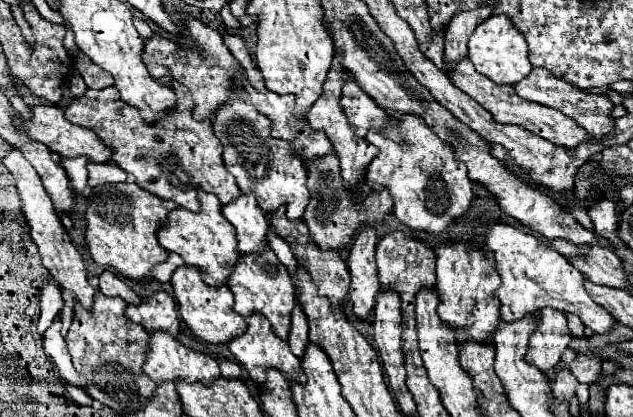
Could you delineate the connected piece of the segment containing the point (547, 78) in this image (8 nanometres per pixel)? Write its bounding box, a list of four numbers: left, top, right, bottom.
[514,68,614,138]

